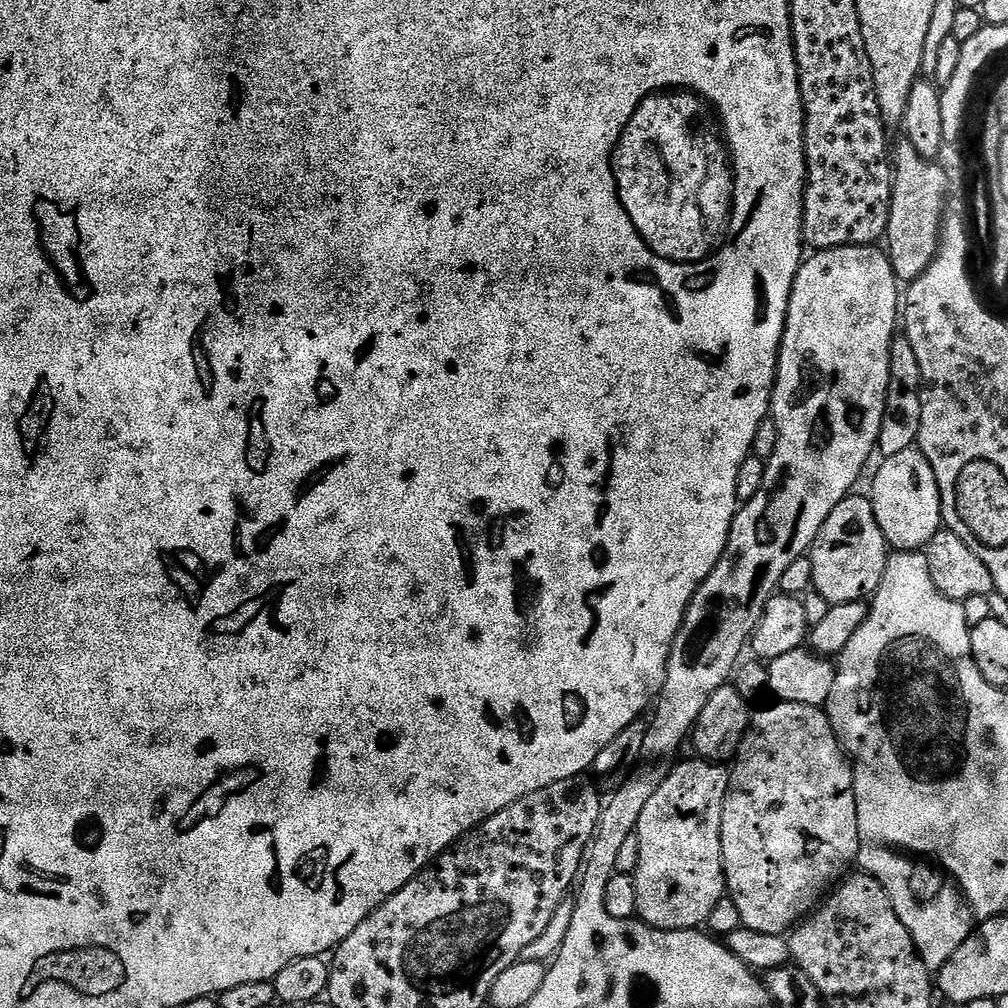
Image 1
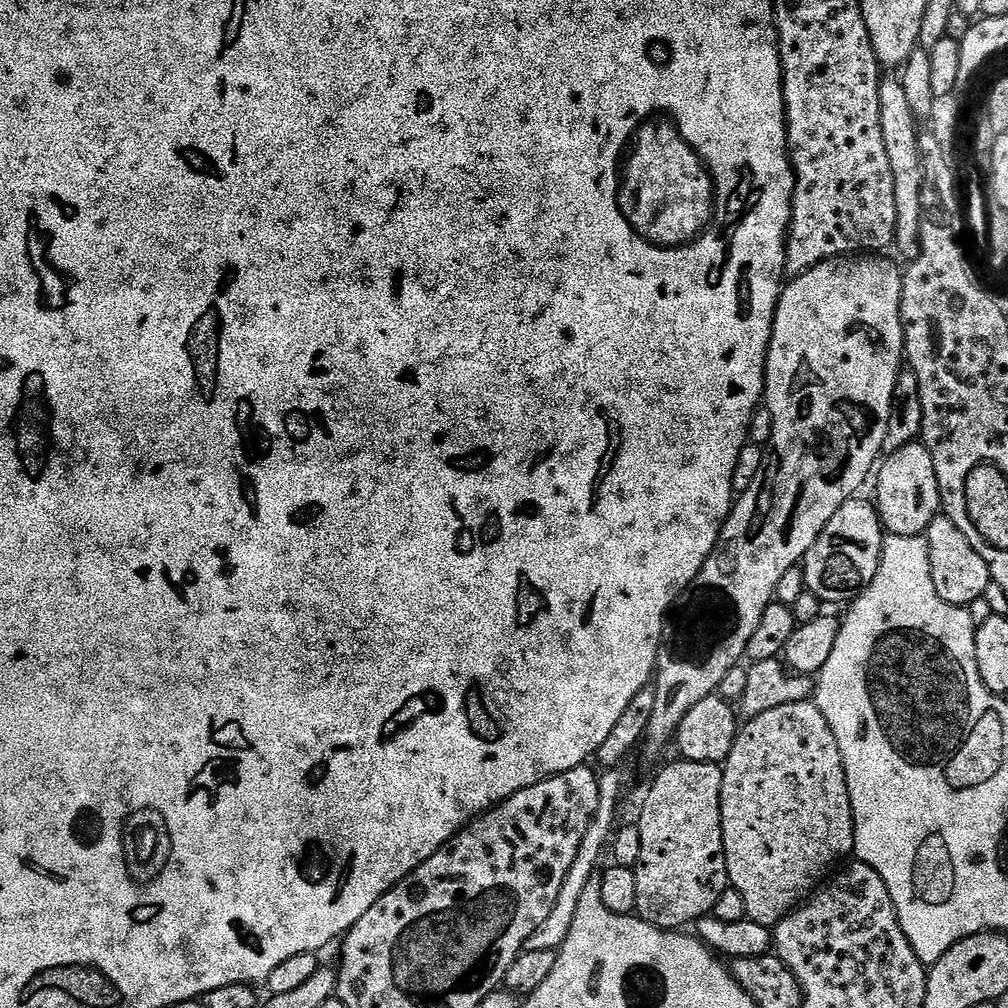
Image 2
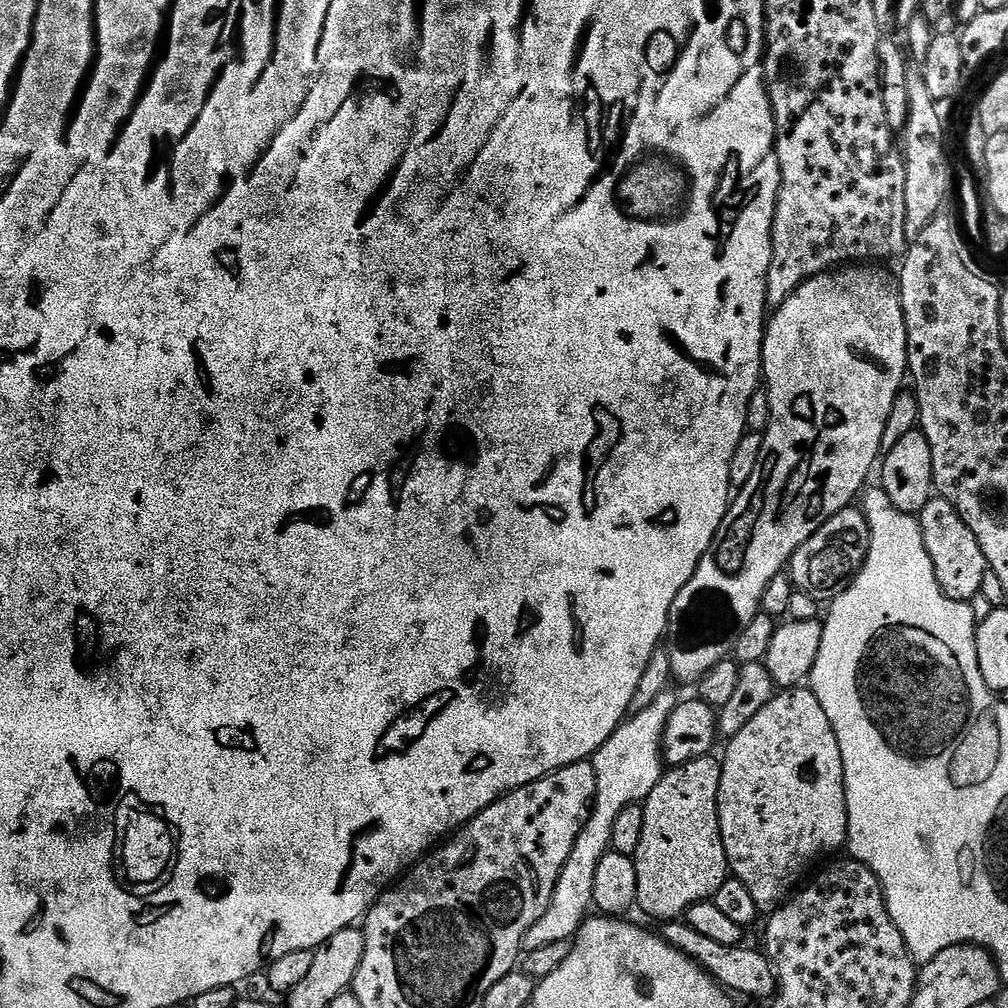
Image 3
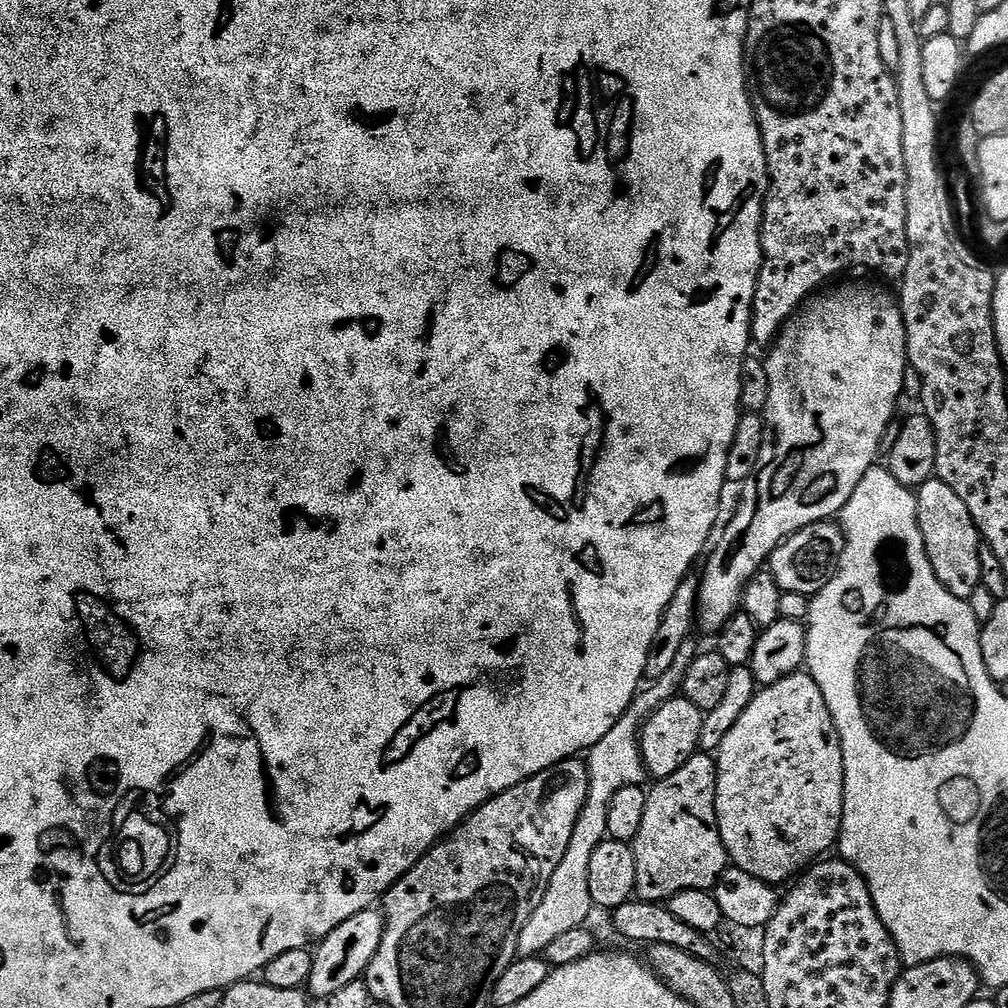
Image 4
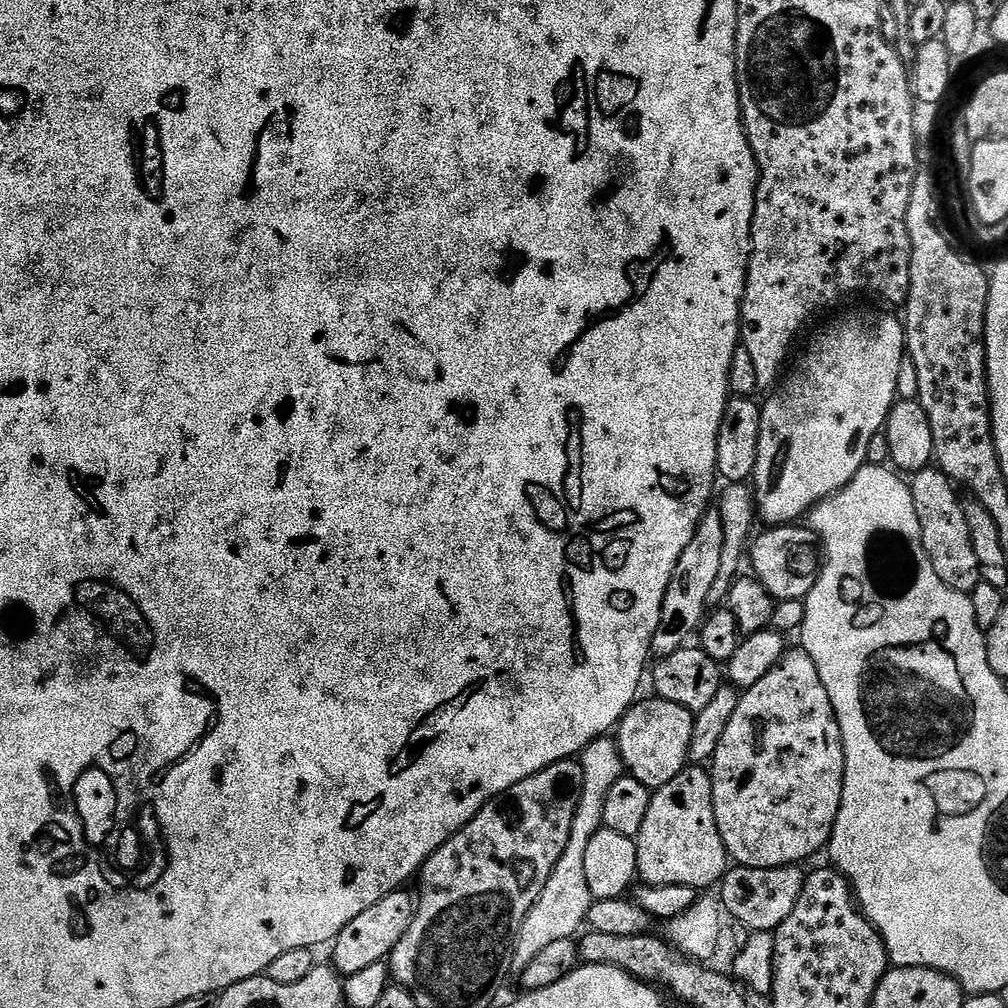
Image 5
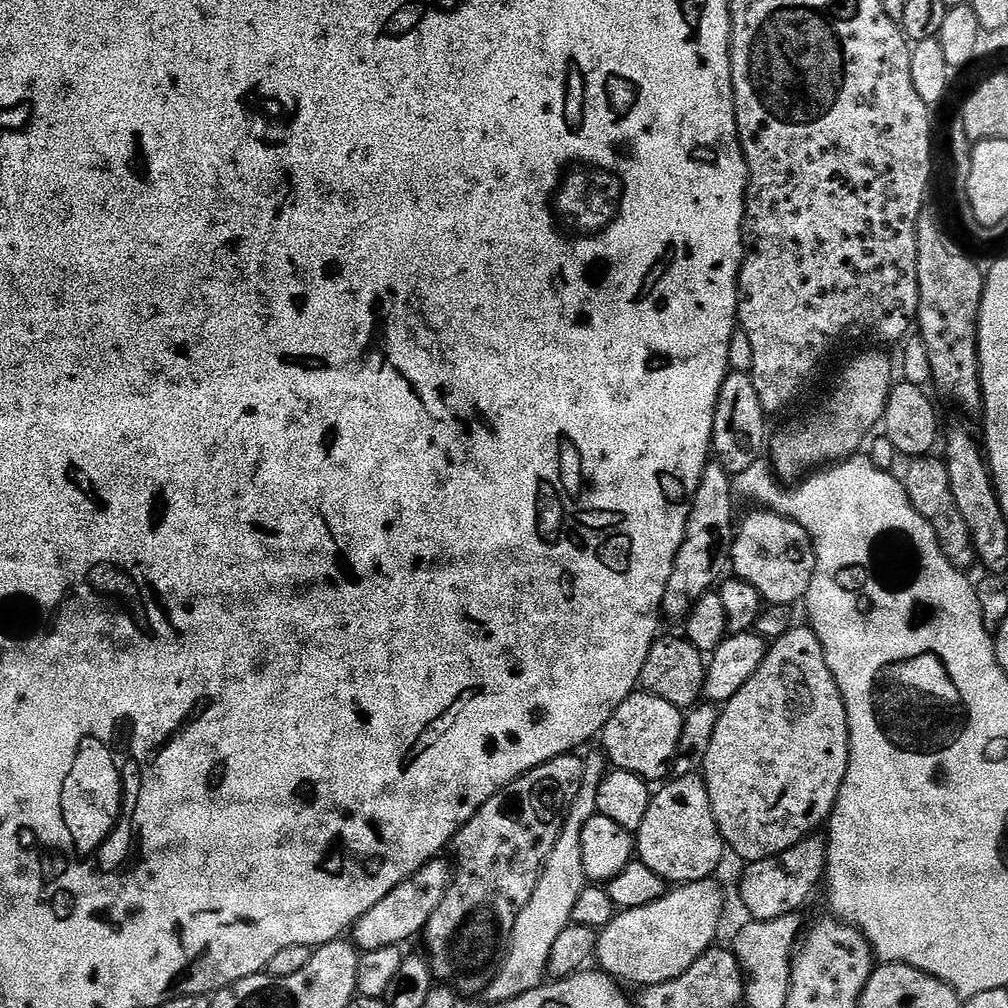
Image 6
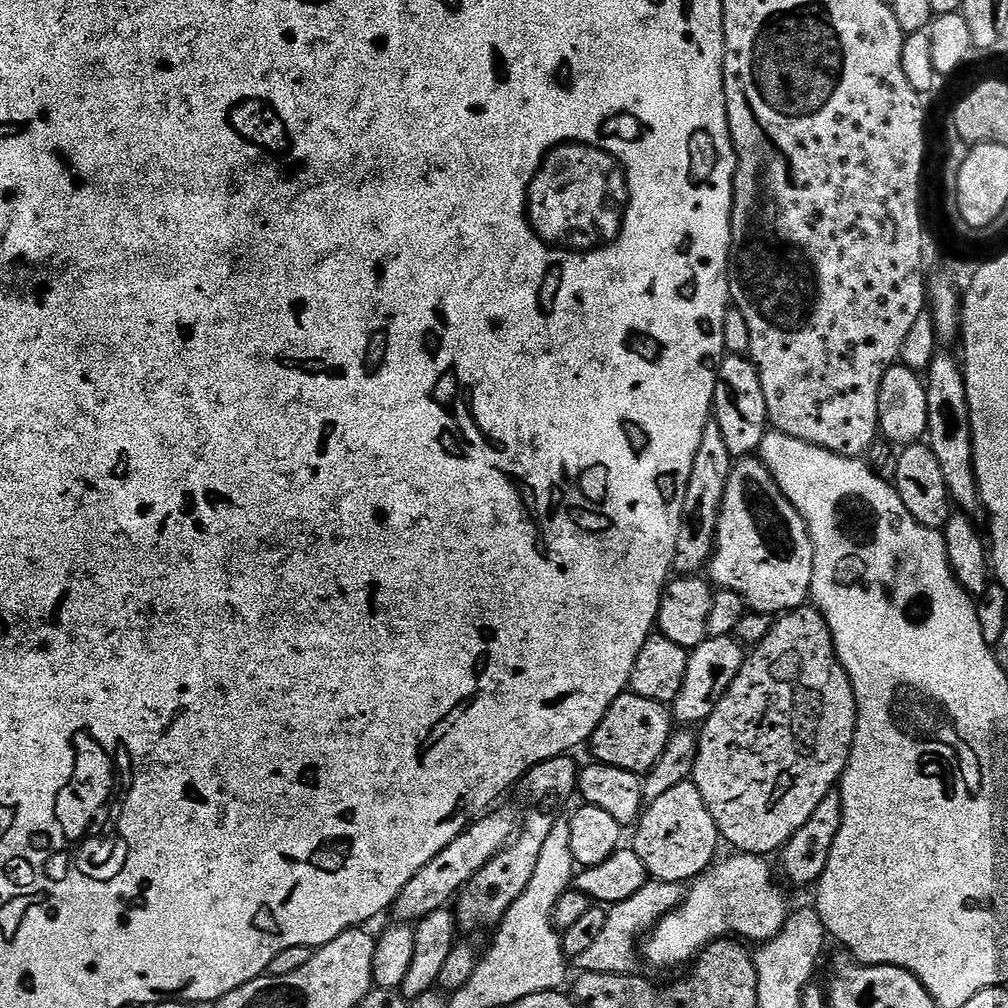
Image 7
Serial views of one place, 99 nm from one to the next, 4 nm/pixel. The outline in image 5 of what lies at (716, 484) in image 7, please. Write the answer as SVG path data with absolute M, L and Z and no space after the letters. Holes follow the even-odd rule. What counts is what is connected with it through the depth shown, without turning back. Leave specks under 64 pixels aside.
M709 510L698 522L698 530L694 530L694 538L690 538L690 546L682 550L682 558L678 558L678 566L674 566L674 574L670 578L670 586L666 586L666 598L662 598L662 614L658 622L658 630L654 630L651 655L672 656L680 648L689 643L688 640L697 635L709 611L710 590L714 590L714 578L722 570L722 518L719 511Z

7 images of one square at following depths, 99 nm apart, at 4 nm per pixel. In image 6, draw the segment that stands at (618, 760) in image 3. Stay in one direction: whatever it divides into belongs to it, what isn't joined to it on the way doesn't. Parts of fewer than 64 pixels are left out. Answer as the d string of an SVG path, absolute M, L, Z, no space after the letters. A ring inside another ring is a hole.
M596 750L589 756L583 757L584 777L582 786L568 808L568 813L562 826L562 834L558 842L554 842L554 850L550 850L548 859L544 861L544 868L540 871L538 886L534 886L534 894L530 902L516 916L512 936L508 940L508 951L500 962L500 969L496 977L490 982L486 999L492 1006L498 1006L507 1000L518 998L530 990L539 988L548 976L548 959L550 950L554 947L558 934L566 930L572 923L574 902L578 902L578 894L586 886L584 867L582 866L582 829L586 822L598 813L598 786L606 775L606 757L603 751Z

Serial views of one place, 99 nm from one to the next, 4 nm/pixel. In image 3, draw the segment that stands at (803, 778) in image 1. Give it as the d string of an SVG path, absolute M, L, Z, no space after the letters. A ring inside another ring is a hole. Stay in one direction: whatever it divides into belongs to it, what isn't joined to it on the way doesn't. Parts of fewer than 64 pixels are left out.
M801 686L790 688L773 695L772 700L738 734L727 741L728 749L722 755L720 769L720 789L718 790L718 814L720 815L720 837L728 855L728 867L731 875L744 883L746 890L750 890L750 898L754 898L757 909L768 914L780 907L793 895L794 889L801 883L804 871L815 862L819 856L827 852L836 852L840 847L849 843L848 839L848 807L844 793L844 767L842 766L842 750L838 746L838 738L834 734L834 726L830 726L830 718L826 718L826 710L822 710L822 702L812 692L811 687Z

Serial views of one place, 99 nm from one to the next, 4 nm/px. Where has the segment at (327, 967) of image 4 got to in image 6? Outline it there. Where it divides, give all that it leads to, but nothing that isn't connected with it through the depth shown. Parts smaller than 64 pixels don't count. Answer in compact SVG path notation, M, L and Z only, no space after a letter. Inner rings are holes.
M437 858L423 864L409 880L404 880L397 888L390 890L382 902L370 906L362 918L358 918L350 929L351 943L355 944L361 953L383 948L404 946L407 940L421 935L424 927L434 918L434 910L442 906L442 898L448 893L452 884L454 868L444 858Z

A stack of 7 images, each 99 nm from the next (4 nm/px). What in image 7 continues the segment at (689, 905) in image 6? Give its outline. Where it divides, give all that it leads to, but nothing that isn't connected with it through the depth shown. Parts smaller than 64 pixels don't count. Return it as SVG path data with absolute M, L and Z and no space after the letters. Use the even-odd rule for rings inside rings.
M649 879L648 884L642 886L642 890L638 890L638 894L633 894L630 898L626 898L626 902L618 902L607 909L606 927L584 953L574 957L575 967L577 964L580 972L593 972L594 974L632 972L635 969L636 956L638 960L638 945L642 937L651 932L667 912L675 912L683 902L685 895L684 884Z

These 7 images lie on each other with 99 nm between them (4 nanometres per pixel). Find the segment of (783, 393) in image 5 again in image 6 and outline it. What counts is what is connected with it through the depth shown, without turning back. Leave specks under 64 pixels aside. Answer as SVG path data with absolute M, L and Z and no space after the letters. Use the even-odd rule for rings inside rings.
M887 351L880 354L864 354L852 360L840 372L836 393L828 400L828 409L821 416L800 420L784 428L770 440L770 463L781 481L796 482L809 470L847 460L861 451L860 443L872 427L884 418L888 395L892 392L894 377ZM772 452L772 456L771 456ZM808 468L808 469L807 469ZM784 479L784 480L783 480Z

